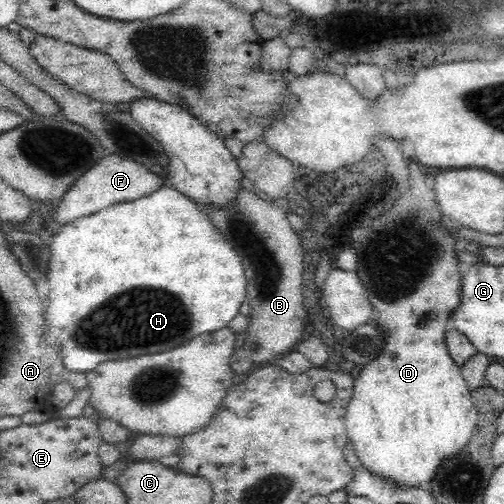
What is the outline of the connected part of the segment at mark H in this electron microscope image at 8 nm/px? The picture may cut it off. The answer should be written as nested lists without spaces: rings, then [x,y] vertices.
[[[168,186],[159,187],[152,194],[144,196],[136,201],[119,203],[108,206],[96,214],[78,218],[62,225],[62,231],[53,240],[49,241],[52,249],[52,258],[48,268],[47,284],[49,284],[48,303],[44,310],[44,318],[47,321],[46,341],[50,345],[58,347],[58,353],[62,355],[62,362],[67,372],[91,371],[98,363],[107,360],[118,360],[128,356],[142,356],[142,354],[156,354],[166,352],[184,345],[200,334],[229,326],[235,316],[240,315],[240,306],[247,295],[247,284],[242,259],[237,251],[222,236],[222,233],[214,226],[207,213],[194,201],[190,201],[184,194]]]

